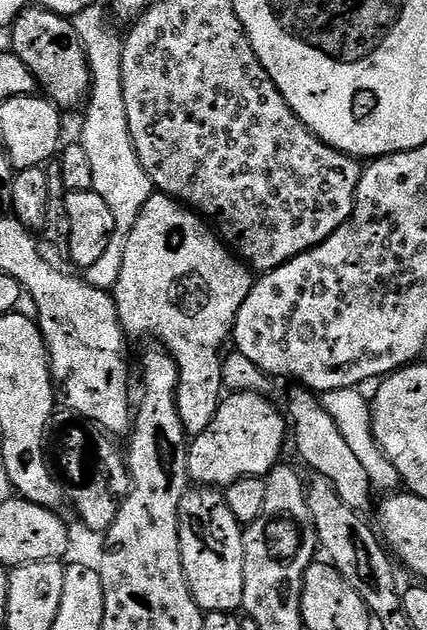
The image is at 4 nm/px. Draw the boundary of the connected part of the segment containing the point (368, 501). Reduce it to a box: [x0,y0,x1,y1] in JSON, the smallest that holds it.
[286,386,374,514]

